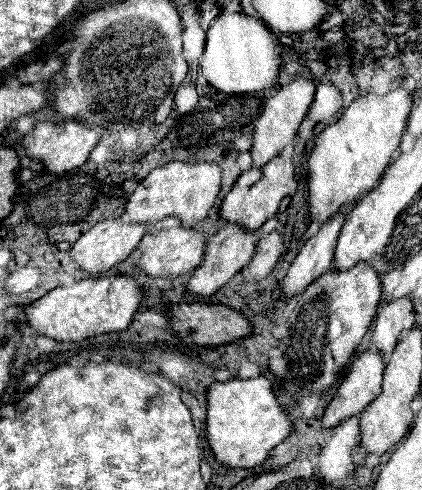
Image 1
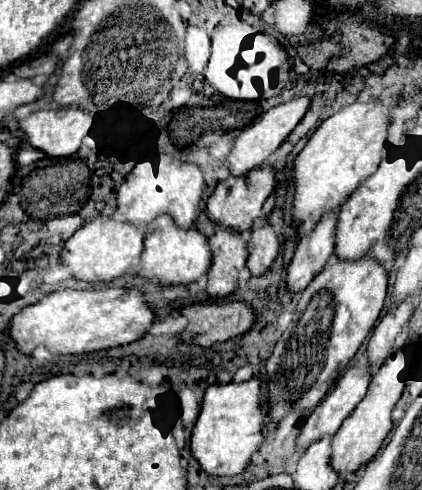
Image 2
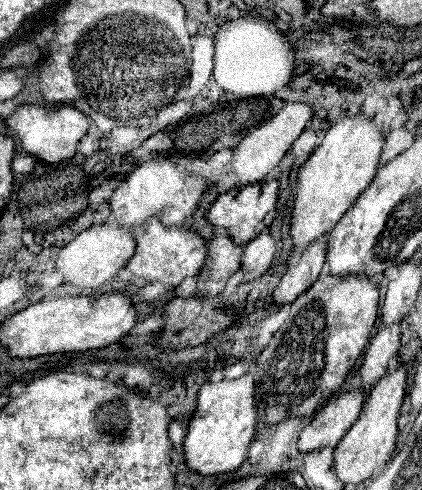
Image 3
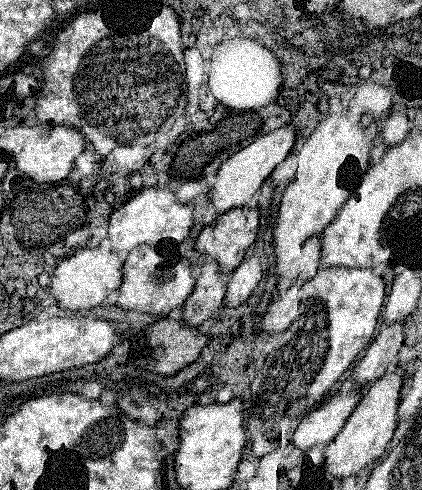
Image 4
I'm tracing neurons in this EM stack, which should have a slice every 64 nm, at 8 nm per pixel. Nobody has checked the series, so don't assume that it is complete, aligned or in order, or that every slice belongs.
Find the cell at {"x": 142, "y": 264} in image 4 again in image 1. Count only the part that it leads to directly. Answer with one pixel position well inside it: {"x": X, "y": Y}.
{"x": 166, "y": 252}

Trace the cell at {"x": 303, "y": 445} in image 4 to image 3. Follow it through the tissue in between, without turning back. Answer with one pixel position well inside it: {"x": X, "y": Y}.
{"x": 327, "y": 429}

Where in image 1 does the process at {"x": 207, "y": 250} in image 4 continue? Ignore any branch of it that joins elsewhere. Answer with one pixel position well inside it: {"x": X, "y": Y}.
{"x": 259, "y": 195}

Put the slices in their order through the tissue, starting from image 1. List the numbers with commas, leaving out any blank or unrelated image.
1, 2, 3, 4

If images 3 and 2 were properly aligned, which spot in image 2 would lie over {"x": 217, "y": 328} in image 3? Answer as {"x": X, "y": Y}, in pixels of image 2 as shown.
{"x": 221, "y": 333}

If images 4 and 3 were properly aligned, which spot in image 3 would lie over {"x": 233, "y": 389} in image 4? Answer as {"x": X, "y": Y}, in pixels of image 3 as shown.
{"x": 238, "y": 370}

